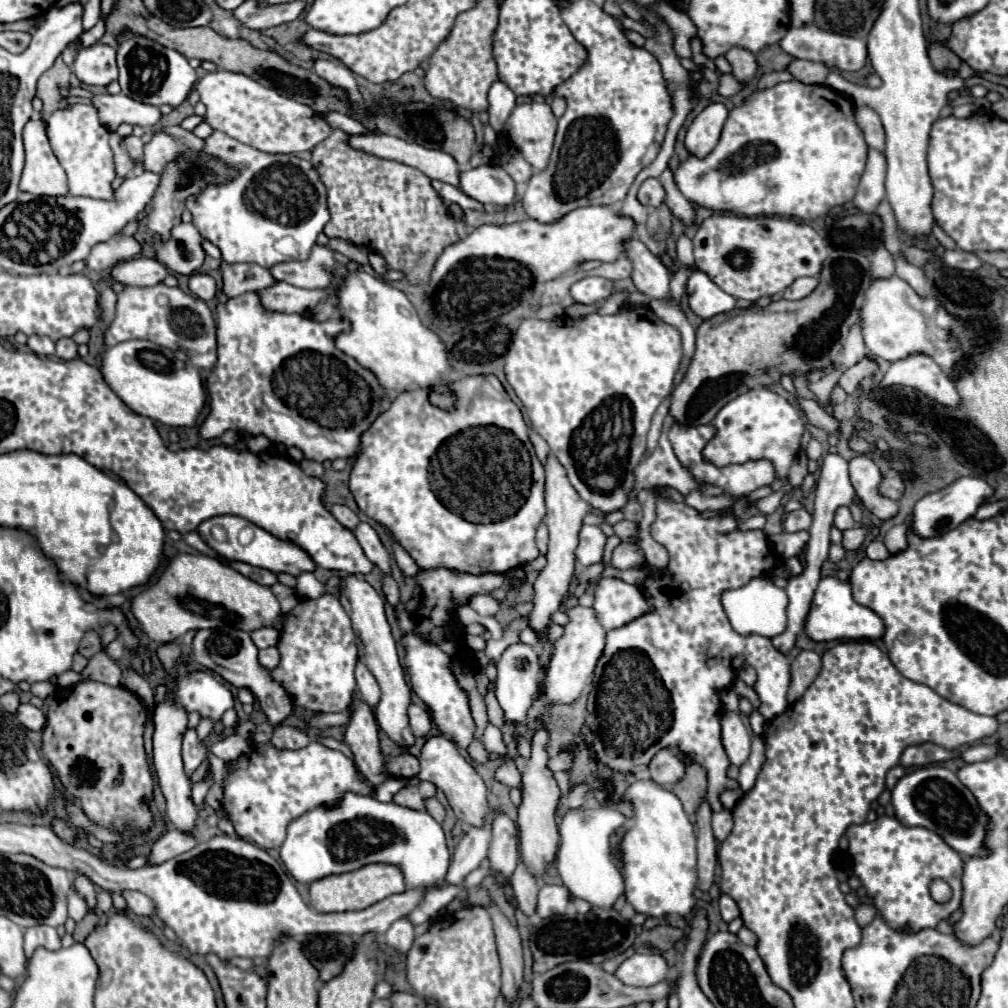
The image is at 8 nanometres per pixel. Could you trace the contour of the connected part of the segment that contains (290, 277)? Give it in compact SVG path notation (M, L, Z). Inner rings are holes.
M315 246L303 262L279 262L269 268L275 280L289 282L299 288L327 288L331 284L331 268L335 266L333 252L327 246Z

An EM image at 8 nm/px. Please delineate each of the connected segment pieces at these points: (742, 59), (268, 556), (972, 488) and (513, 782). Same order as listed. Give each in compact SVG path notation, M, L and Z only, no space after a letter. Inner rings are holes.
M731 48L731 52L727 52L725 56L731 66L733 66L733 76L741 82L749 82L751 78L755 78L757 72L757 60L755 56L751 56L751 52L743 50L743 48Z
M213 516L213 518L205 520L205 522L197 528L197 532L201 534L201 538L203 538L217 554L221 554L221 556L225 556L225 558L229 558L229 560L247 562L247 564L251 564L251 566L265 568L265 570L271 570L271 572L275 572L275 574L277 574L277 572L289 572L289 574L293 574L293 576L299 576L301 572L313 572L313 568L315 568L313 560L311 560L301 548L297 548L297 546L291 544L291 542L285 542L285 540L275 538L273 534L265 532L263 528L259 528L259 526L255 526L255 524L249 524L245 518L239 518L239 516ZM215 524L219 524L219 526L223 526L223 528L227 530L227 534L229 534L227 542L217 542L217 540L211 536L211 528L213 528ZM245 526L251 526L251 528L255 530L255 538L253 538L251 544L241 546L241 544L237 542L237 534L239 534L239 530L245 528Z
M963 476L959 480L955 480L953 484L945 486L943 490L937 490L933 494L927 494L925 498L921 498L915 504L913 516L915 522L911 526L913 532L917 532L923 538L933 538L933 536L941 536L945 532L949 532L951 528L957 528L963 520L967 520L969 516L973 516L977 512L977 508L987 502L993 496L993 486L977 476Z
M507 759L503 761L503 764L496 770L495 779L511 788L515 787L521 790L521 775L513 761Z

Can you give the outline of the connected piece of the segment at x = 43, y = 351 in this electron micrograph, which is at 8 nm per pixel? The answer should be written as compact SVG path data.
M39 334L29 336L27 348L29 348L31 352L35 352L37 356L53 356L53 354L55 354L55 342L53 342L51 338L39 336Z

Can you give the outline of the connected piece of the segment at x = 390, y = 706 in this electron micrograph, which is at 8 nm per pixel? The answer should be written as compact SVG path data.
M345 576L339 582L339 602L353 620L353 632L355 632L355 642L359 648L359 660L369 668L369 672L375 676L379 688L381 688L381 702L375 708L375 718L381 726L381 730L395 740L397 744L411 746L415 736L409 730L409 720L407 720L407 708L411 704L411 688L407 686L405 672L399 664L397 656L397 646L391 636L389 622L385 618L385 600L375 592L375 588L359 580L357 576Z

